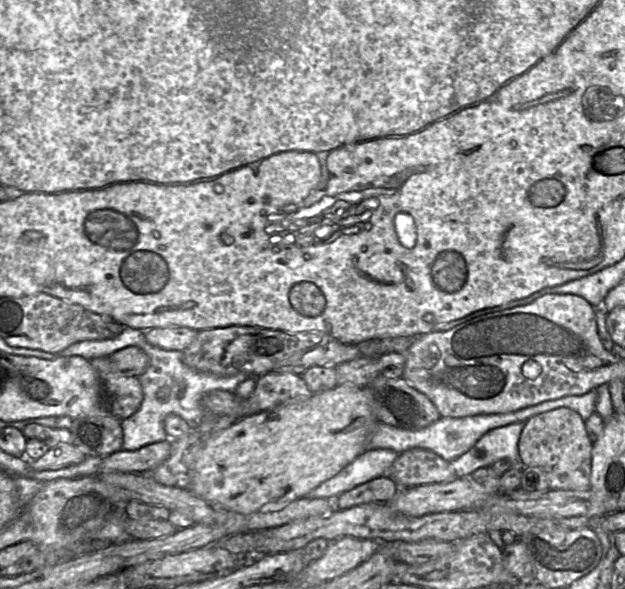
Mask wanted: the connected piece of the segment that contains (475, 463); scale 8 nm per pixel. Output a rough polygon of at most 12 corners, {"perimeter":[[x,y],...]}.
{"perimeter":[[525,422],[488,431],[449,462],[456,477],[503,458],[524,469],[518,443]]}

